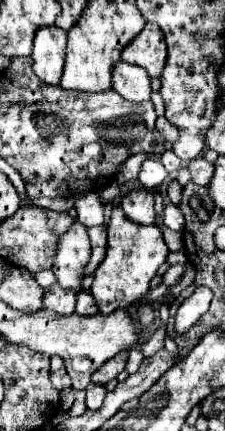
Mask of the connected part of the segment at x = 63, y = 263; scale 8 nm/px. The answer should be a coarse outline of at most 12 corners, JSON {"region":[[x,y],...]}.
{"region":[[73,224],[57,246],[53,274],[81,292],[91,256],[87,228]]}

